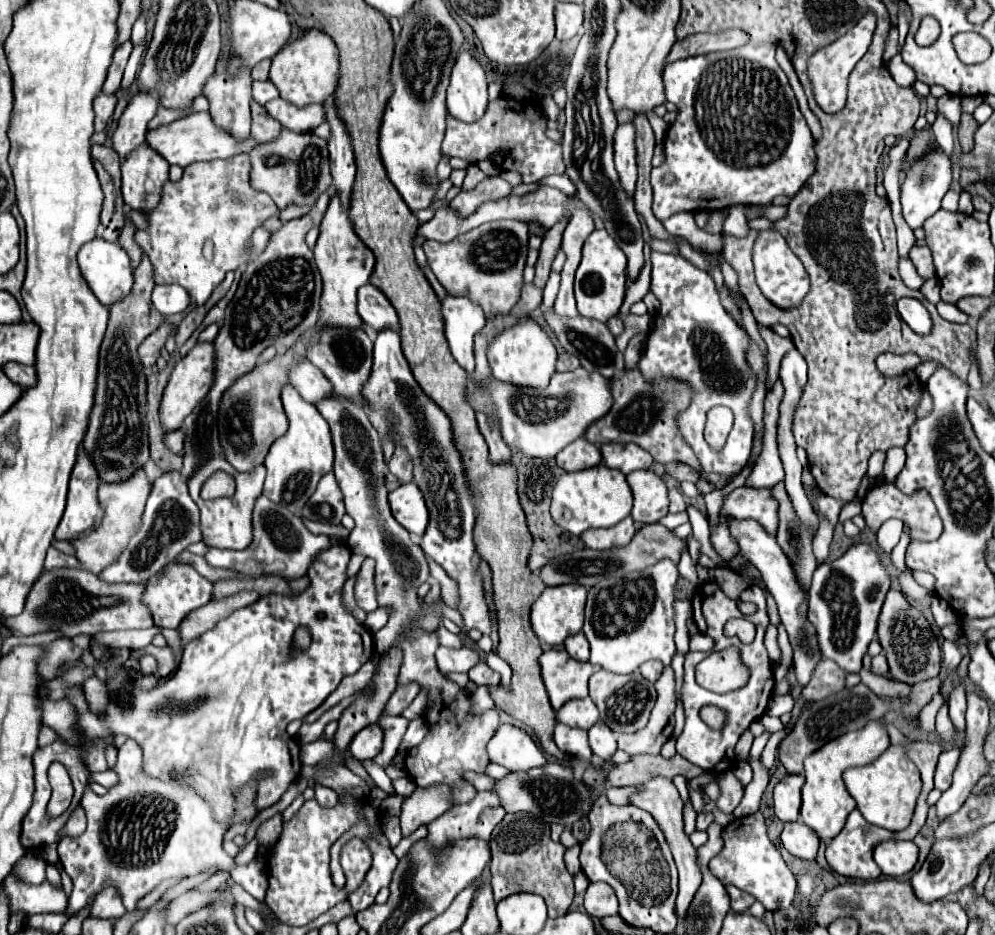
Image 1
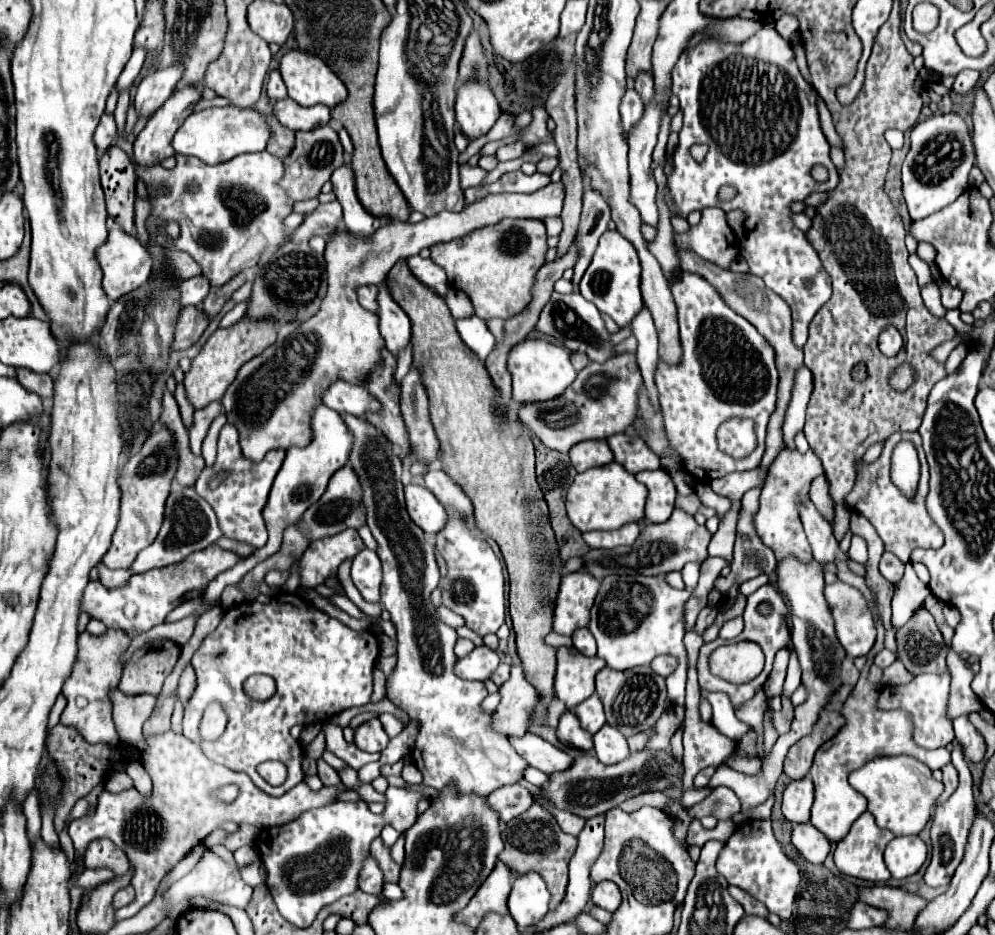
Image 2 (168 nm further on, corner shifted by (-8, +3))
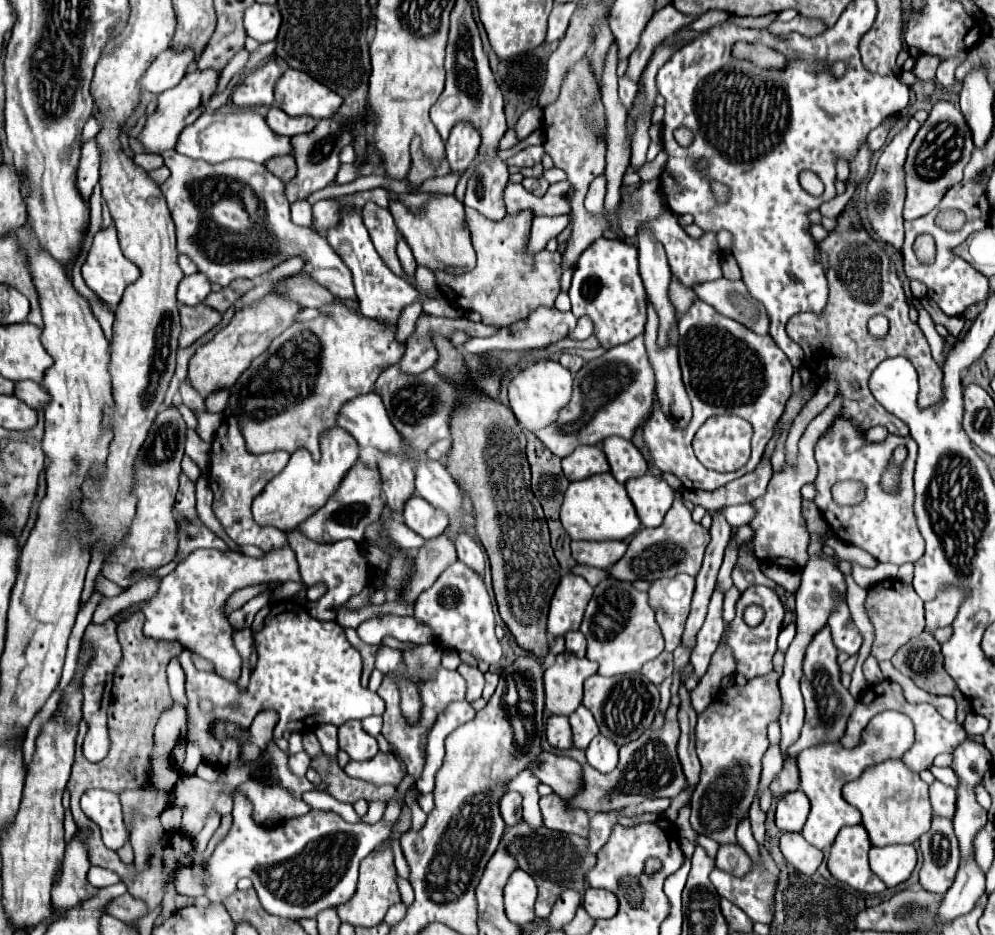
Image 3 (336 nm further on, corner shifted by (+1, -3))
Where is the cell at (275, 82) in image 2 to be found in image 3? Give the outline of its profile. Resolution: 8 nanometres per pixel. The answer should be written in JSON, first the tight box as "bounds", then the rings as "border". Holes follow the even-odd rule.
{"bounds":[231,57,283,107],"border":[[[277,57],[249,73],[243,83],[233,91],[231,101],[237,107],[255,107],[255,105],[271,105],[273,103],[273,91],[283,75],[281,63]]]}

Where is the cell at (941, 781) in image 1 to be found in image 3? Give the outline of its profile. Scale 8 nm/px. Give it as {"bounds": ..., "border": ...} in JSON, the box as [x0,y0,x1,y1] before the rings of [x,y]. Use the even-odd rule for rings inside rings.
{"bounds":[929,781,957,819],"border":[[[935,781],[931,787],[929,787],[929,797],[931,797],[931,805],[933,805],[933,815],[937,817],[947,817],[947,819],[953,819],[955,815],[955,801],[957,801],[957,793],[955,789]]]}

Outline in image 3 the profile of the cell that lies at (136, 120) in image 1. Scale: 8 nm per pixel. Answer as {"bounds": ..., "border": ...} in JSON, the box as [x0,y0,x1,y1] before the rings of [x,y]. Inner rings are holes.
{"bounds":[141,49,195,95],"border":[[[167,49],[163,51],[147,69],[147,73],[141,79],[141,89],[151,91],[155,95],[175,87],[187,69],[195,63],[193,49]]]}

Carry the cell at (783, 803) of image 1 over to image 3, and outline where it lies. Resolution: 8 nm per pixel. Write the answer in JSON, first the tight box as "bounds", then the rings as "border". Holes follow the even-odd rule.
{"bounds":[777,791,809,833],"border":[[[791,791],[781,797],[777,803],[777,827],[785,831],[799,833],[805,825],[805,819],[809,815],[809,799],[803,791]]]}

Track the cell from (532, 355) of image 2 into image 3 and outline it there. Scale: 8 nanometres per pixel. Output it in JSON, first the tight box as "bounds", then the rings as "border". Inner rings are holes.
{"bounds":[509,361,573,431],"border":[[[559,361],[531,363],[509,383],[511,411],[515,413],[521,427],[527,431],[537,431],[541,427],[547,427],[549,423],[555,423],[559,411],[569,405],[571,385],[573,385],[573,375]]]}

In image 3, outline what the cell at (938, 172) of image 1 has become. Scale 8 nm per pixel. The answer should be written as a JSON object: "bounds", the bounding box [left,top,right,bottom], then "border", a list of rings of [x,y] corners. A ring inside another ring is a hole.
{"bounds":[903,99,973,221],"border":[[[945,99],[937,101],[929,111],[927,121],[915,135],[905,161],[907,199],[903,215],[907,221],[923,217],[937,207],[947,189],[951,189],[955,183],[963,179],[963,169],[969,163],[971,153],[973,153],[973,137],[969,125],[965,123],[965,117],[957,107],[953,107],[953,103]]]}

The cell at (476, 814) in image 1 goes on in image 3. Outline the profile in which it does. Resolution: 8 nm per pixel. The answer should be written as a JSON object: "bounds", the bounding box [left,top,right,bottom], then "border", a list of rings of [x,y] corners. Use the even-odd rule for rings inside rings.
{"bounds":[501,791,521,827],"border":[[[507,791],[501,797],[501,815],[507,823],[507,827],[513,827],[517,823],[521,823],[521,795],[517,795],[517,791]]]}

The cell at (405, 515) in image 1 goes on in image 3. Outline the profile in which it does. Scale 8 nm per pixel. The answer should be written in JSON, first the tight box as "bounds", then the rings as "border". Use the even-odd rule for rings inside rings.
{"bounds":[403,497,449,539],"border":[[[411,497],[405,503],[403,521],[409,529],[413,529],[423,539],[433,539],[441,535],[449,525],[447,515],[443,511],[437,511],[437,507],[433,507],[429,501],[421,497]]]}

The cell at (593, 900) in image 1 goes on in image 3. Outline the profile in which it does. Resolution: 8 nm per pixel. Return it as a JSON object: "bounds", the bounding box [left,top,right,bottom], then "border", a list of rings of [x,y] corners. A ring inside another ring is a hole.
{"bounds":[583,889,617,919],"border":[[[587,889],[583,897],[583,907],[593,919],[609,919],[617,913],[617,897],[605,889]]]}

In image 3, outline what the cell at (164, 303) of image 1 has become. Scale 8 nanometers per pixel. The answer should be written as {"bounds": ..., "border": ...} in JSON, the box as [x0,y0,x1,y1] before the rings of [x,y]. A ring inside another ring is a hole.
{"bounds":[177,273,213,305],"border":[[[193,273],[193,275],[181,279],[179,291],[177,291],[177,299],[183,305],[199,305],[211,293],[211,287],[213,285],[209,283],[209,279],[205,279],[205,275]]]}

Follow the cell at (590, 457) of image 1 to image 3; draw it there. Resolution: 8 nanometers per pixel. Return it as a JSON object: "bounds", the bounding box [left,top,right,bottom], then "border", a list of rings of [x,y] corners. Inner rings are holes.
{"bounds":[563,447,609,481],"border":[[[577,447],[571,455],[563,459],[563,473],[569,481],[581,481],[597,473],[607,473],[609,463],[601,447]]]}

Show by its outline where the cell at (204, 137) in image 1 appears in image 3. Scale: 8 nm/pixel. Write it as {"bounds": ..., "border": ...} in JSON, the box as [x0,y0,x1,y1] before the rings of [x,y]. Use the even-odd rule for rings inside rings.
{"bounds":[175,113,293,163],"border":[[[203,113],[193,125],[185,127],[177,139],[175,151],[191,159],[203,159],[207,163],[223,163],[227,159],[249,159],[255,163],[265,163],[273,157],[293,155],[293,145],[289,137],[277,135],[269,129],[267,121],[259,113]]]}

